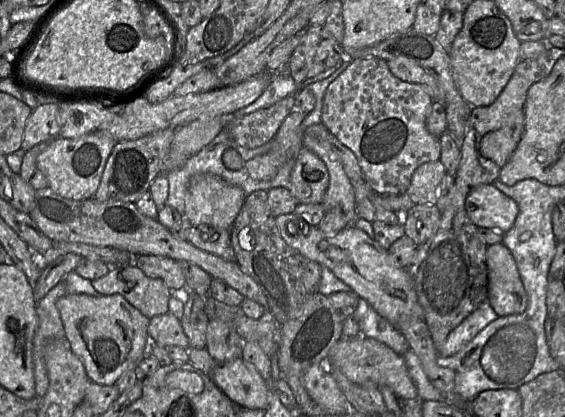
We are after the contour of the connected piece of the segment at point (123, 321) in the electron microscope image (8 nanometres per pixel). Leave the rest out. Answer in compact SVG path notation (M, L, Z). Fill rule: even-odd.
M66 294L56 301L65 338L72 352L82 361L90 381L111 386L129 367L135 367L148 353L149 319L123 296Z

